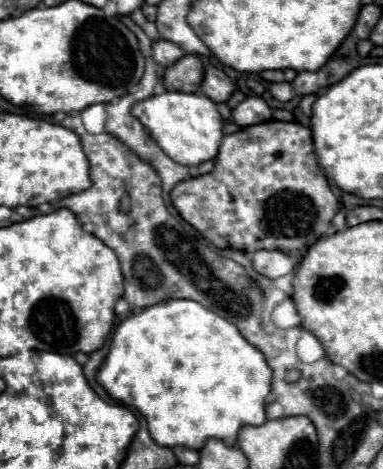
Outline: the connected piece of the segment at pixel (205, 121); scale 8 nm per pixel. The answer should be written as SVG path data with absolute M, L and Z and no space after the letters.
M165 91L163 95L155 95L137 103L131 113L149 129L157 145L181 165L199 165L211 161L219 151L223 137L223 119L217 105L205 95Z

